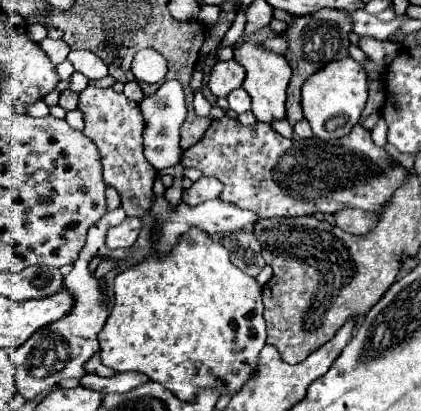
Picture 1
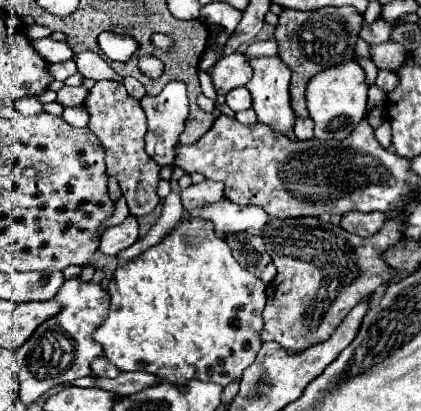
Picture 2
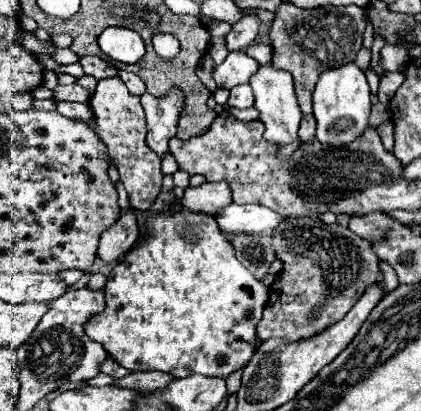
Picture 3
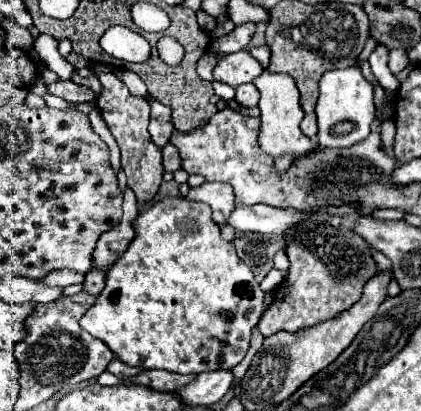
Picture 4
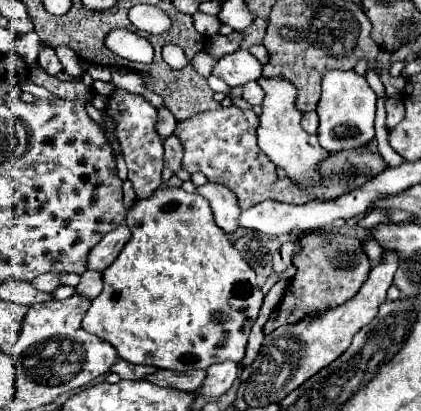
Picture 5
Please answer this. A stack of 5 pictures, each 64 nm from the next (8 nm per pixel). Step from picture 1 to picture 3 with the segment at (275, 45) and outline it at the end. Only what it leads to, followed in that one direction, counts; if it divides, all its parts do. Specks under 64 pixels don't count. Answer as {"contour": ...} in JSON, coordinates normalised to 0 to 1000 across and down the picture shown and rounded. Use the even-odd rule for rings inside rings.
{"contour":[[[599,107],[589,122],[584,122],[589,136],[599,136],[603,146],[613,146],[618,156],[632,156],[646,146],[646,112],[641,107]]]}

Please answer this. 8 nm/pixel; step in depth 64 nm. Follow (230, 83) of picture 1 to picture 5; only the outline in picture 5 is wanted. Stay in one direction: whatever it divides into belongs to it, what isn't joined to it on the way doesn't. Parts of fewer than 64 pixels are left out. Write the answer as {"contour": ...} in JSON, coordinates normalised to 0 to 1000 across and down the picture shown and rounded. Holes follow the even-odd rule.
{"contour":[[[570,117],[551,131],[527,136],[513,151],[504,180],[556,214],[556,209],[575,209],[594,195],[613,195],[622,185],[622,161],[589,122]]]}

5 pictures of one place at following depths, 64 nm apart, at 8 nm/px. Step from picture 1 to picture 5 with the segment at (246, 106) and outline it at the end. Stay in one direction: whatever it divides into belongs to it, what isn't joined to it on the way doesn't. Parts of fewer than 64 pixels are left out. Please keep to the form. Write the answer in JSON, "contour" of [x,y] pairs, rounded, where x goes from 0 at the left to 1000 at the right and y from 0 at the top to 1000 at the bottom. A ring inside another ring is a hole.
{"contour":[[[589,200],[589,204],[580,204],[580,229],[575,229],[575,238],[580,238],[584,248],[594,248],[599,258],[603,258],[603,253],[622,253],[622,243],[627,243],[627,219],[618,214],[613,200]]]}

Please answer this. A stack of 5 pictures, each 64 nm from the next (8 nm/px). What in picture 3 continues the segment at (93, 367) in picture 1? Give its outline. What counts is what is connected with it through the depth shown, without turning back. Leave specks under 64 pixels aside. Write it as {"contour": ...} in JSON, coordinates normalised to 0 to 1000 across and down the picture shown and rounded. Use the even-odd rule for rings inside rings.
{"contour":[[[266,871],[247,876],[247,891],[238,891],[238,905],[257,910],[257,915],[266,915],[266,920],[295,920],[295,915],[309,910],[309,900],[299,900],[295,891],[276,886],[276,876],[266,876]]]}

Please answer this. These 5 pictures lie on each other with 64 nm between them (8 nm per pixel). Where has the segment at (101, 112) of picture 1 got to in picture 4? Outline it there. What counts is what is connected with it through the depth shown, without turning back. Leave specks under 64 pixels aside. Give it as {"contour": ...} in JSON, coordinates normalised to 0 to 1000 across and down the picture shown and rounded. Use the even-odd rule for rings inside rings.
{"contour":[[[223,175],[223,180],[233,185],[233,195],[247,209],[242,229],[233,234],[233,263],[285,355],[290,409],[304,428],[304,453],[323,467],[328,496],[347,496],[371,477],[371,467],[385,448],[385,423],[390,423],[385,365],[361,345],[361,331],[352,321],[356,253],[347,248],[347,238],[304,229],[304,214],[266,175]]]}

